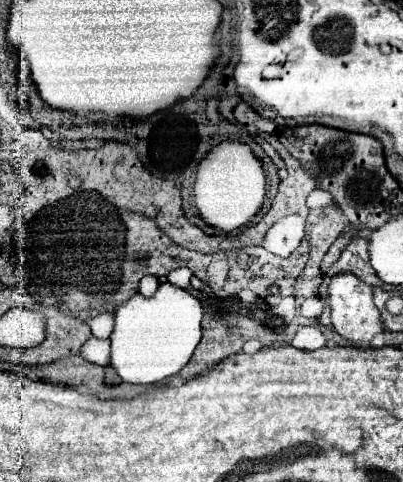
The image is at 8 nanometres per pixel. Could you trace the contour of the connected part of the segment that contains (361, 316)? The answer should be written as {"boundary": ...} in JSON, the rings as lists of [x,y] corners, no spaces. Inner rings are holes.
{"boundary":[[[337,273],[331,277],[329,287],[329,305],[331,305],[331,325],[333,329],[343,335],[349,341],[361,341],[363,347],[369,347],[371,339],[383,331],[383,323],[379,319],[379,311],[373,303],[371,287],[365,285],[357,275],[353,273]]]}

